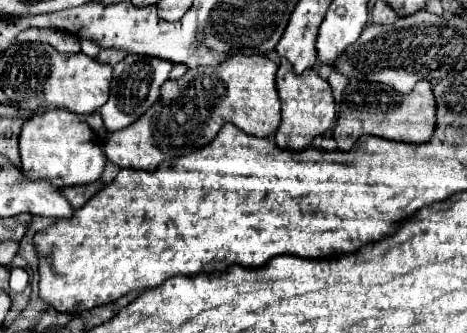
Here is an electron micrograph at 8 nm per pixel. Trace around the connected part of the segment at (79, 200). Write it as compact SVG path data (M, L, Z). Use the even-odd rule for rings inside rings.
M96 181L94 185L88 185L88 187L64 187L64 189L60 189L60 193L76 207L76 209L80 209L88 199L90 199L90 195L94 195L100 187L102 187L102 183L104 181ZM86 193L88 193L88 199L86 199Z

